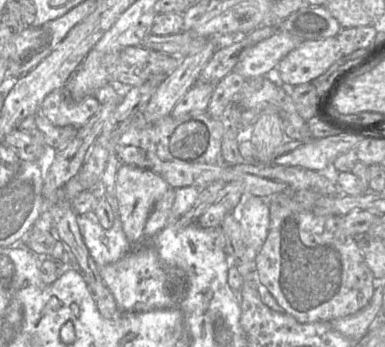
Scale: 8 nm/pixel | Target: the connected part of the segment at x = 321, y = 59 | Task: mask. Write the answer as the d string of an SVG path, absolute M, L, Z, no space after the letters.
M336 37L303 41L279 63L279 78L283 86L312 83L339 57L340 46Z

